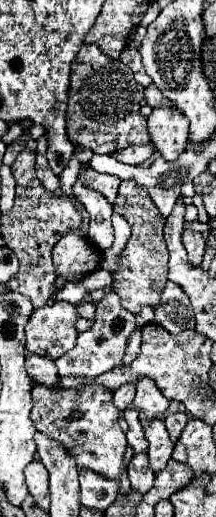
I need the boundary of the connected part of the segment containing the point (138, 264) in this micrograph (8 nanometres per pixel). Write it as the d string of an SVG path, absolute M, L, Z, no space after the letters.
M122 180L118 200L114 204L114 210L126 218L126 222L132 228L132 238L128 240L122 258L120 258L120 272L118 280L114 282L114 288L118 296L122 298L122 306L130 312L138 312L142 306L158 306L162 288L168 280L168 250L164 244L164 216L158 212L156 204L150 200L148 192L140 188L134 180Z

